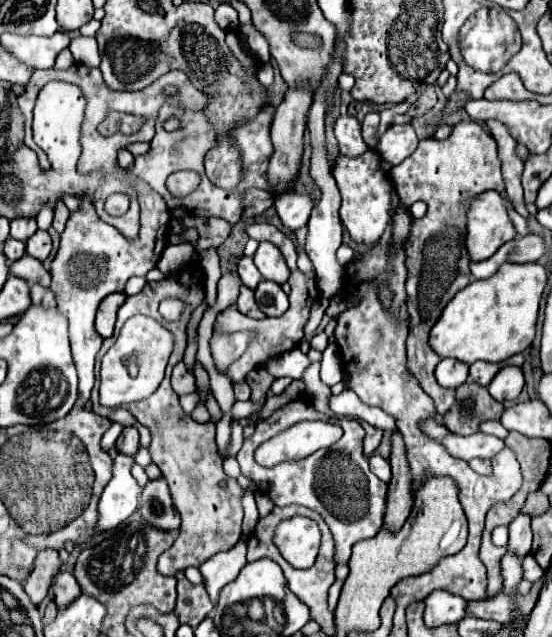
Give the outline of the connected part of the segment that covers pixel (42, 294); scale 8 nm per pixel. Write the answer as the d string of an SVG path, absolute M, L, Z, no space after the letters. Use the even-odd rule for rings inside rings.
M34 284L30 288L30 292L32 292L32 304L40 304L44 308L54 308L56 306L56 300L54 300L54 294L52 294L50 288Z

